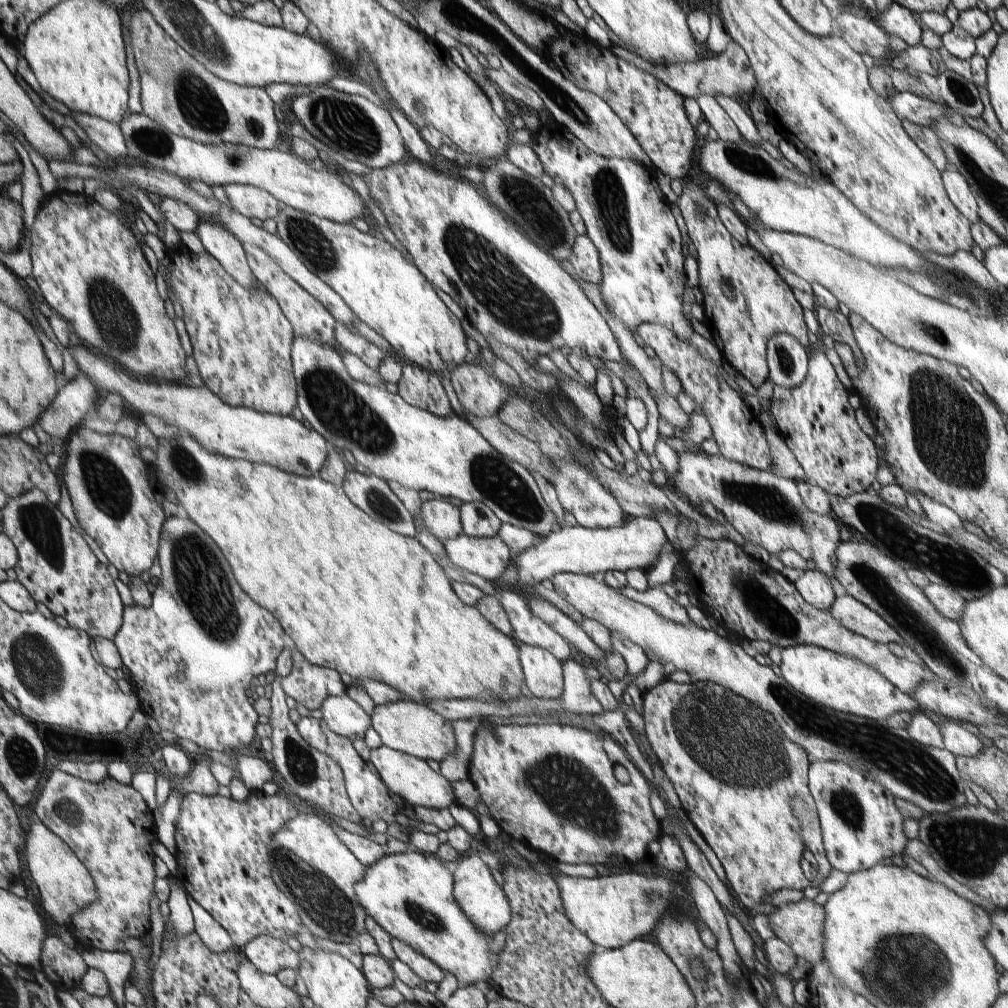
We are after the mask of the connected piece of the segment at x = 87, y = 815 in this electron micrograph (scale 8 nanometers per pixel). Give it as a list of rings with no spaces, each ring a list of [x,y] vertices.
[[[59,768],[49,774],[35,800],[33,812],[39,822],[71,846],[95,884],[95,898],[63,922],[63,928],[71,934],[77,946],[85,950],[127,954],[125,940],[139,938],[149,926],[147,902],[153,884],[149,856],[151,814],[145,806],[147,802],[149,800],[139,798],[137,790],[121,786],[111,778],[105,778],[99,784],[89,784],[67,776]]]

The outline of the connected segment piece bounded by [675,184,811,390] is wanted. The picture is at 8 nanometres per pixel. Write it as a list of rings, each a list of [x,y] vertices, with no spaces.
[[[683,184],[681,194],[675,200],[675,206],[681,212],[683,224],[687,228],[687,236],[695,246],[695,264],[697,264],[697,288],[703,296],[703,320],[701,324],[709,330],[711,342],[715,344],[721,358],[727,360],[727,364],[743,376],[751,388],[759,388],[769,380],[767,376],[767,362],[765,362],[765,342],[777,334],[785,334],[791,340],[795,340],[805,350],[811,348],[807,338],[807,328],[803,322],[803,310],[793,298],[793,290],[775,274],[773,266],[767,264],[751,246],[741,246],[737,240],[729,236],[729,232],[723,228],[723,224],[717,218],[717,204],[709,200],[703,188],[695,188],[695,184]]]

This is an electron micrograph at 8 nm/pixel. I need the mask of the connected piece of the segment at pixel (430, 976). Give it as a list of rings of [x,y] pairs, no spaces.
[[[391,938],[391,950],[395,954],[395,958],[399,962],[403,962],[421,982],[435,982],[435,984],[441,984],[441,980],[445,978],[445,972],[443,968],[439,968],[437,964],[433,964],[429,958],[425,958],[421,952],[413,950],[409,944],[397,940],[397,938]]]

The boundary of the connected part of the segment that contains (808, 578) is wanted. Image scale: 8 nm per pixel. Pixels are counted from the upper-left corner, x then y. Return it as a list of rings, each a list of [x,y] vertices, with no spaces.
[[[813,566],[799,572],[793,586],[795,586],[797,594],[817,610],[829,610],[835,600],[835,594],[831,588],[831,578],[827,578],[823,572],[817,572]]]

